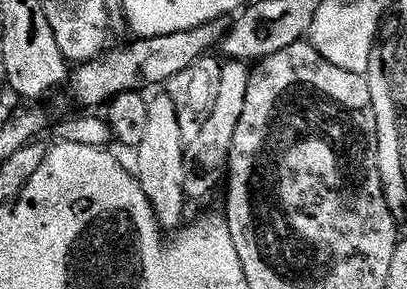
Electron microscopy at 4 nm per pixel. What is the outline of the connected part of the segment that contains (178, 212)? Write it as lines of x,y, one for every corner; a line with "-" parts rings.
159,93
148,105
149,129
145,141
137,148
139,171
137,178
145,197
149,197
151,207
159,219
159,226
164,229
179,229
184,226
183,206
189,203
186,193
187,147
181,137
181,124
177,122
177,109
166,93

